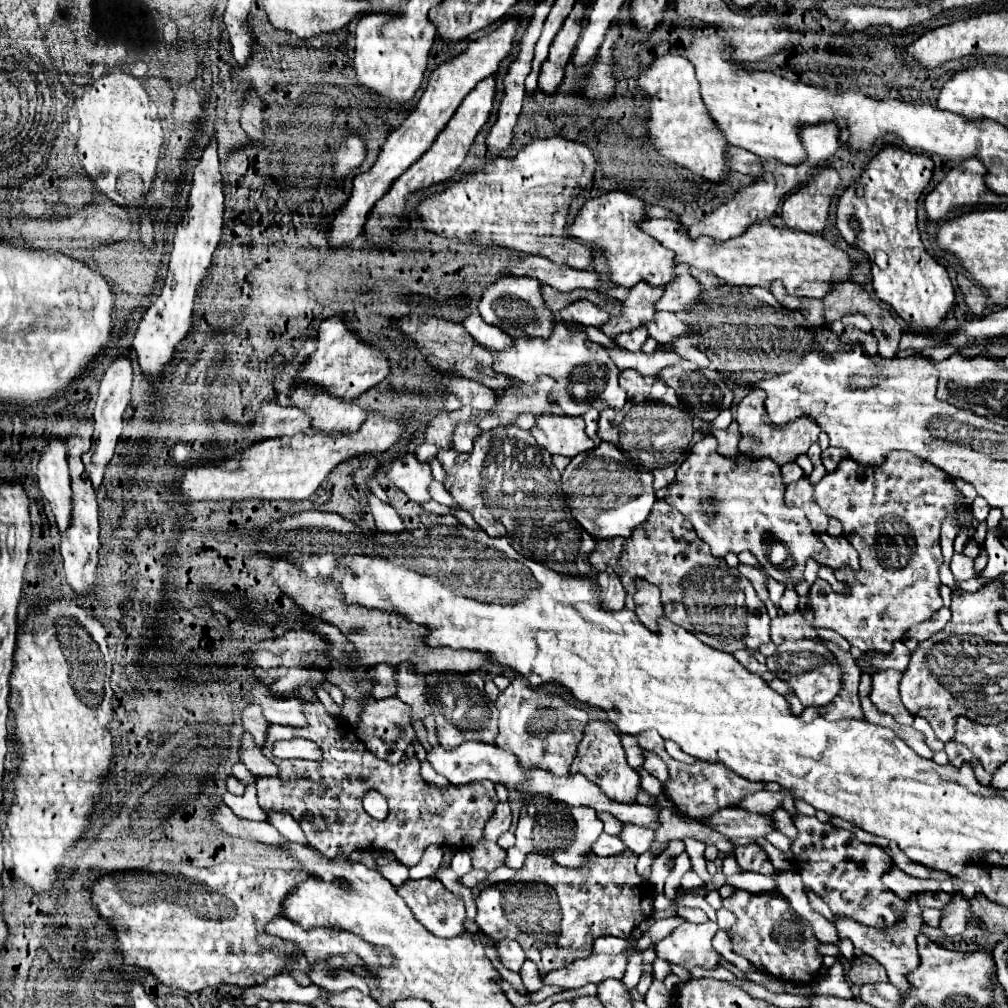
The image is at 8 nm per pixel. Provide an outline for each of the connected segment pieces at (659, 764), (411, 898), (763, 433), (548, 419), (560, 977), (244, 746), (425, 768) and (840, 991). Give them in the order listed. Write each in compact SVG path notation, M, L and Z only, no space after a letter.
M645 752L645 770L647 770L651 776L655 776L661 784L665 784L665 782L669 780L669 770L667 770L665 762L663 762L659 756L651 754L651 752Z
M435 878L407 880L397 894L411 908L413 916L437 936L459 936L465 920L465 906L459 896L447 892L447 888Z
M753 390L741 400L737 407L736 422L745 422L745 432L741 434L739 440L739 452L753 459L771 458L775 464L783 466L787 462L795 462L797 456L805 454L813 442L819 438L819 428L813 420L807 420L805 416L789 422L785 426L775 426L771 424L765 409L765 398L758 397L759 390Z
M561 414L535 416L531 436L547 452L563 454L569 458L595 448L595 442L585 434L583 418L569 418Z
M591 954L589 958L575 960L571 966L563 970L545 974L541 980L547 986L559 986L561 990L571 990L571 988L581 988L589 982L601 984L607 978L621 980L625 974L625 964L627 964L625 954L617 954L617 956Z
M243 732L241 736L241 750L239 750L239 760L245 764L245 768L255 774L255 776L275 776L279 770L277 766L263 754L261 748L255 746L251 734Z
M427 760L421 762L420 774L422 779L426 782L435 784L440 787L449 783L449 781L444 776L437 774L437 772L433 770L432 766L429 764L429 762L427 762Z
M837 960L831 968L829 968L829 976L821 982L813 984L813 992L815 994L831 994L837 998L853 998L853 992L849 990L849 982L845 980L845 968L841 966L841 962Z

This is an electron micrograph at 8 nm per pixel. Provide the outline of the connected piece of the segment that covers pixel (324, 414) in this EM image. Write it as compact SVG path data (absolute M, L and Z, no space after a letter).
M299 386L289 394L289 406L305 410L311 418L311 426L329 436L337 432L355 432L369 416L367 410L355 404L347 404L325 392L311 394L305 386Z

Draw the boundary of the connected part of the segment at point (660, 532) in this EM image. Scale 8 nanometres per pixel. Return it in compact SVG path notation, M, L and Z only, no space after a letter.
M656 500L649 518L633 532L631 538L603 540L589 556L597 570L607 566L619 576L627 594L635 592L635 578L643 578L661 590L665 616L681 628L693 632L703 644L733 654L735 650L753 648L769 642L769 614L755 594L751 582L737 568L729 568L723 558L713 558L709 546L697 538L693 524L665 500Z

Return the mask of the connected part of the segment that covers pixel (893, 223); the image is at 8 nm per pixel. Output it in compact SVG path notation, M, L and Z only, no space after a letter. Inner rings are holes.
M885 146L877 156L873 156L861 172L861 178L857 184L843 190L837 206L837 230L839 234L851 244L853 248L863 250L869 260L873 262L875 250L883 250L887 254L887 268L881 270L879 266L871 264L871 282L873 290L877 292L881 302L887 302L905 322L915 326L927 326L935 328L939 322L947 316L947 312L955 304L955 292L953 284L949 280L949 274L943 266L939 266L923 248L923 242L917 232L917 200L923 192L923 188L929 184L933 176L933 160L929 156L917 156L913 152L905 152L895 146ZM853 222L859 222L859 228L853 228Z

